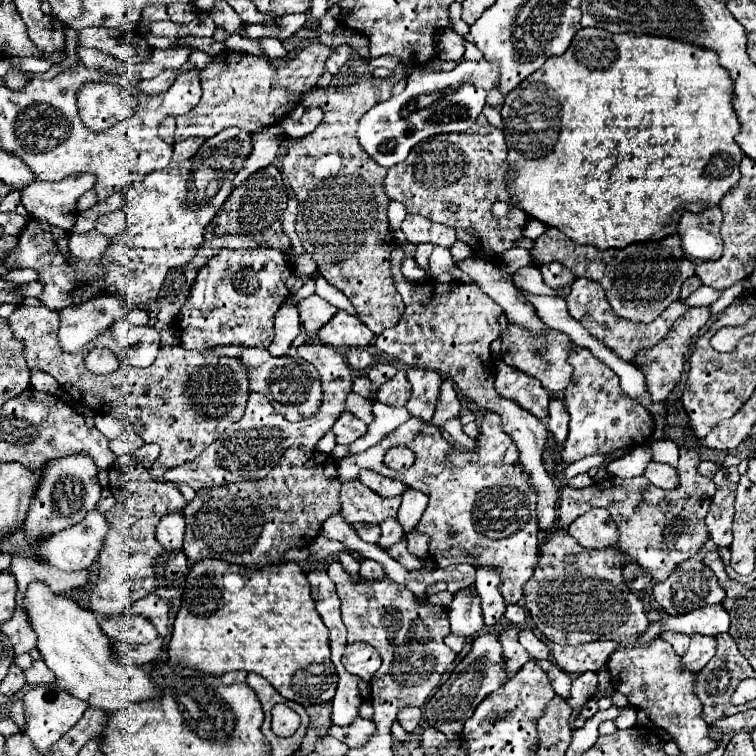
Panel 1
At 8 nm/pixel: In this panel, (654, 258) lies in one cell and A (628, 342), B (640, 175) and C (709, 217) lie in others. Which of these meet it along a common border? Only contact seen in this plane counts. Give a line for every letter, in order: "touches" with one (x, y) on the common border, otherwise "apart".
A: touches (613, 308)
B: touches (609, 248)
C: touches (683, 252)

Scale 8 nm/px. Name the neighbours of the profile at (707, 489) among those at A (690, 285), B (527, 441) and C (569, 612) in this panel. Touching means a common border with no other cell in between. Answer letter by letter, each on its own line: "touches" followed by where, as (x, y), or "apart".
A: apart
B: touches (557, 506)
C: touches (622, 552)

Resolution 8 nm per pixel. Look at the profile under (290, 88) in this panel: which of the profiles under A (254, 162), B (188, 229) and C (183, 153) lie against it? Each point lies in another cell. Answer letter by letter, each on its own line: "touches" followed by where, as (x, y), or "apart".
A: touches (264, 127)
B: touches (227, 128)
C: touches (190, 137)

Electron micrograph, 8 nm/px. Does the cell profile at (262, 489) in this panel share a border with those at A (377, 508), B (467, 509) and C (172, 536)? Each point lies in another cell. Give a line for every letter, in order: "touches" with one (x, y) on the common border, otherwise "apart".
A: touches (339, 504)
B: touches (337, 474)
C: touches (184, 532)

